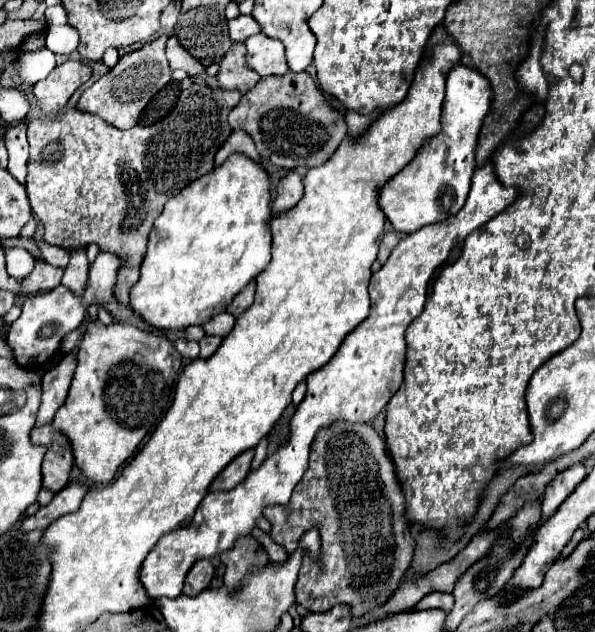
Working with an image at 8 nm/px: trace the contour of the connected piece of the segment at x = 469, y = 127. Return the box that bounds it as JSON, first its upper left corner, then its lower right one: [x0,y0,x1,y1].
[380,66,492,232]

